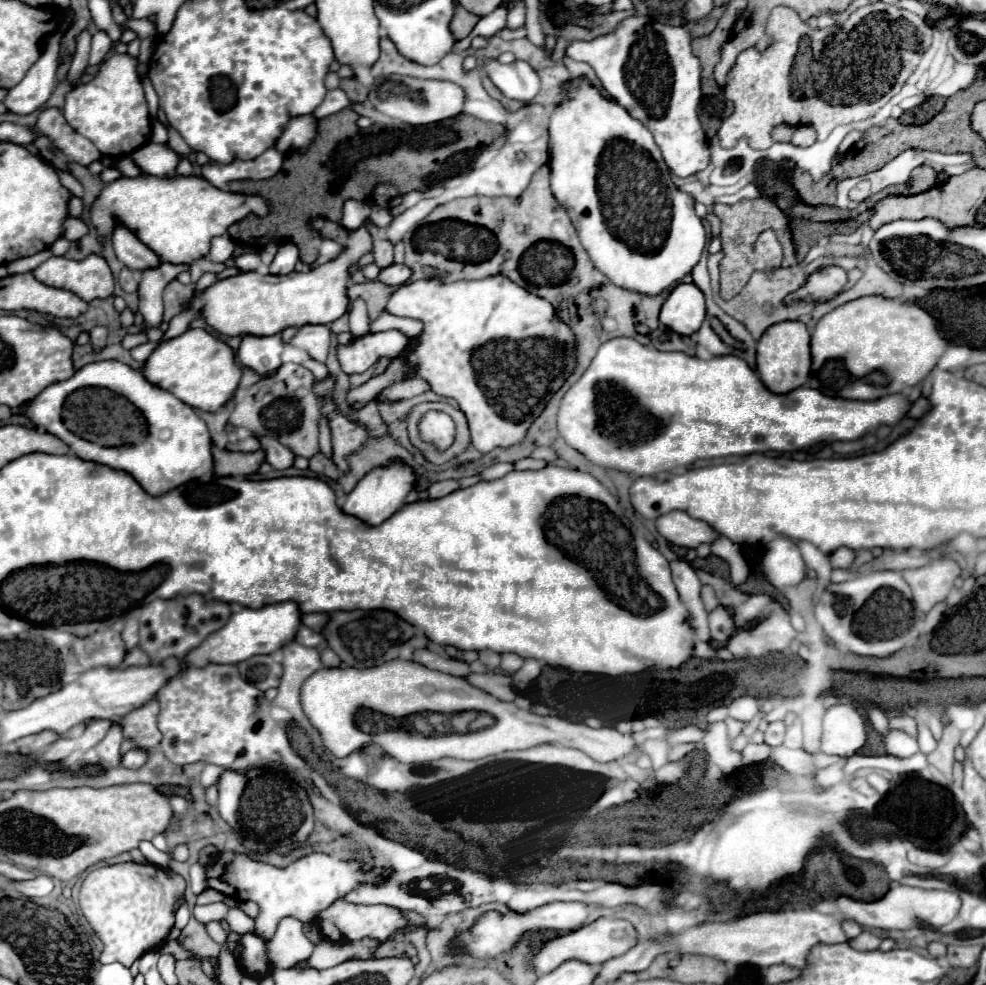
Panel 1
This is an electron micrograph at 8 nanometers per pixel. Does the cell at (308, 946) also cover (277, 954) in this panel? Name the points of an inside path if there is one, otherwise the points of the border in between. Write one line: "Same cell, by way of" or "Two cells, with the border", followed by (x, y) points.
Same cell, by way of (293, 950)

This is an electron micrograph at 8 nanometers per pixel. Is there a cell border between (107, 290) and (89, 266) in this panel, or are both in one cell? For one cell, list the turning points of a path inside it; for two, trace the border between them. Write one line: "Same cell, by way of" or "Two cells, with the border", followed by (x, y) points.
Same cell, by way of (107, 273)

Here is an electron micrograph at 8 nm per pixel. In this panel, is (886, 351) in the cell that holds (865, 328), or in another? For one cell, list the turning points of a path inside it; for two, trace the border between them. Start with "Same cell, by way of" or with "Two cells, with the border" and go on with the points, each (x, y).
Same cell, by way of (884, 343)

